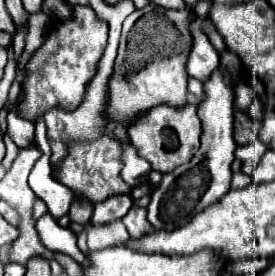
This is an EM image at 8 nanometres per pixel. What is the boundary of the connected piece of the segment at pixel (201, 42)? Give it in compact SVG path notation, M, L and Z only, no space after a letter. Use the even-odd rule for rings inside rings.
M191 29L191 33L195 37L195 45L193 45L189 61L187 61L187 73L189 73L189 77L205 83L207 77L211 77L213 71L219 67L219 53L209 43L209 39L203 31Z

